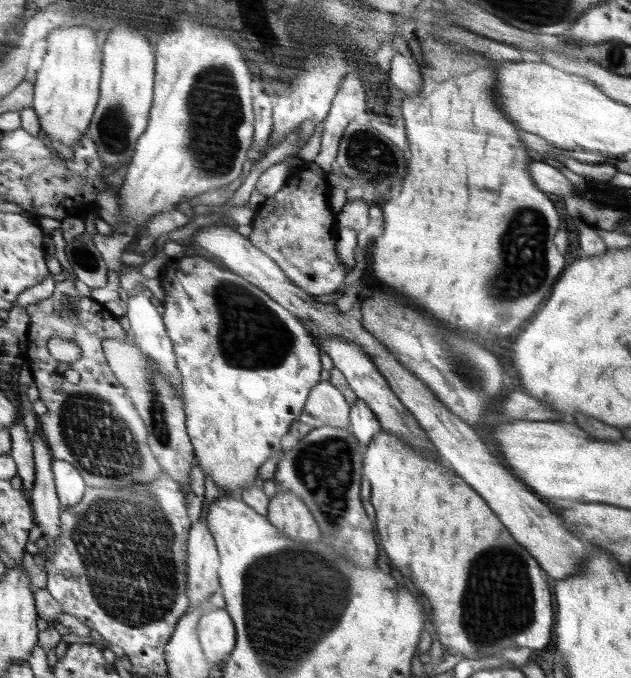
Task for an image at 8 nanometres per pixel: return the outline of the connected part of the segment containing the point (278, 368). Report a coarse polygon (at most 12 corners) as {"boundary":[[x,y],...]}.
{"boundary":[[198,255],[162,277],[198,465],[240,493],[319,385],[301,321]]}

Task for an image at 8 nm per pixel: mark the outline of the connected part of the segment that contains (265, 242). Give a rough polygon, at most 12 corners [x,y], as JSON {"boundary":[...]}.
{"boundary":[[288,173],[248,240],[310,295],[346,280],[331,184]]}

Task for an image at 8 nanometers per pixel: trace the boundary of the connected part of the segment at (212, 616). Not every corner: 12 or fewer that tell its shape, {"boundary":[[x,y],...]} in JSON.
{"boundary":[[212,608],[199,622],[207,661],[220,662],[238,644],[234,619]]}

